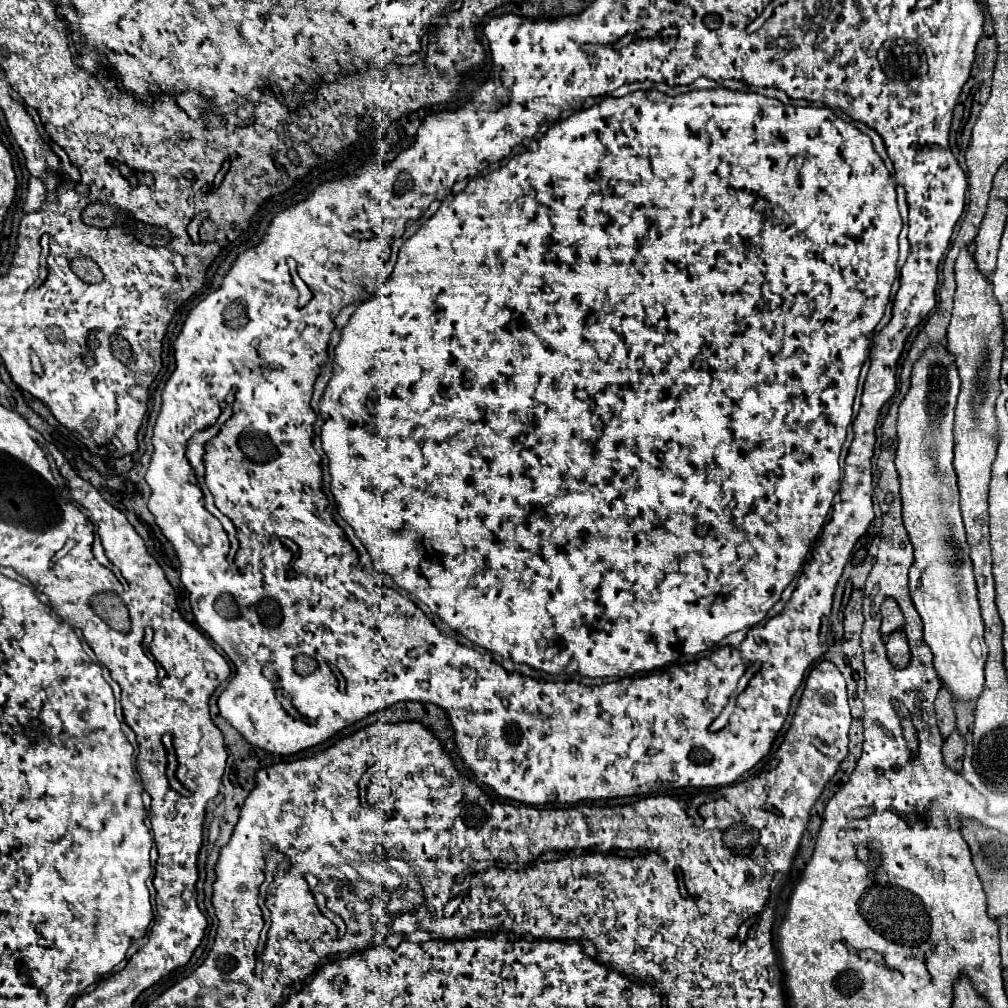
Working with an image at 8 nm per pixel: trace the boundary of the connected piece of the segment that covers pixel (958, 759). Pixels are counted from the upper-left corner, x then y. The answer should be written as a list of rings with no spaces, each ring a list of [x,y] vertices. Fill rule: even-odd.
[[[952,731],[942,747],[944,763],[950,765],[954,771],[962,771],[962,759],[964,759],[964,737],[958,731]]]

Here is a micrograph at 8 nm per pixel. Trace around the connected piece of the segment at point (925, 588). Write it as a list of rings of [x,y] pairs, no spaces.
[[[946,343],[928,345],[918,363],[914,363],[910,377],[910,391],[900,403],[898,409],[898,451],[896,451],[896,469],[900,475],[900,493],[902,493],[902,521],[914,545],[914,563],[910,567],[910,595],[914,607],[924,623],[924,641],[934,653],[934,667],[940,681],[950,689],[956,701],[974,701],[984,687],[984,663],[988,657],[988,647],[984,643],[984,621],[980,615],[976,581],[972,575],[970,549],[966,543],[964,523],[958,507],[958,485],[956,473],[952,467],[952,423],[954,423],[954,405],[960,389],[960,377],[954,363],[954,355],[948,351]]]

